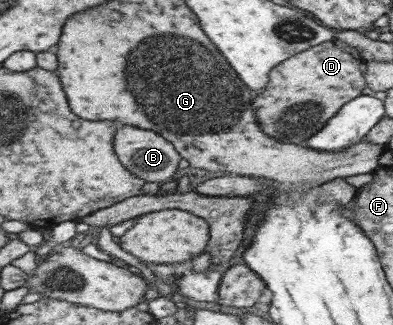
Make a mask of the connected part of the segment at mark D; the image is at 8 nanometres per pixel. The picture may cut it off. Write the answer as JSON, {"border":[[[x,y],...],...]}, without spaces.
{"border":[[[340,39],[317,44],[283,60],[270,74],[268,86],[253,95],[260,128],[278,142],[304,146],[307,138],[320,131],[346,102],[362,95],[367,82],[360,70],[361,62],[364,60],[356,48]]]}

